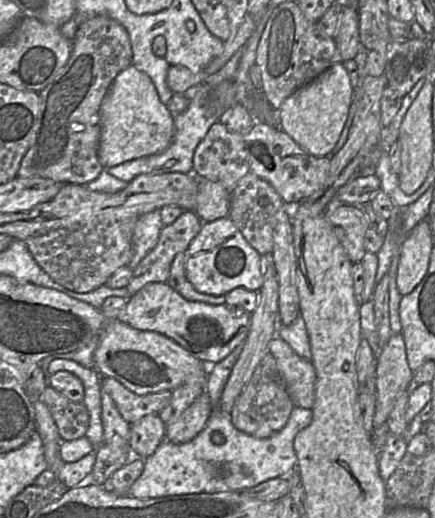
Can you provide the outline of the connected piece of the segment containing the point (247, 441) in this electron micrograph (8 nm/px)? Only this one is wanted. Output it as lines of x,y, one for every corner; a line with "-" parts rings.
243,343
223,360
209,366
205,391
214,408
204,429
186,443
174,444
164,439
156,451
144,459
143,472
130,487
127,496
151,499
246,490
270,479
286,477
296,468
294,440
312,422
313,409
294,406
286,425
280,431
260,439
238,430
232,423
231,413
223,412
218,406
223,388
242,348

